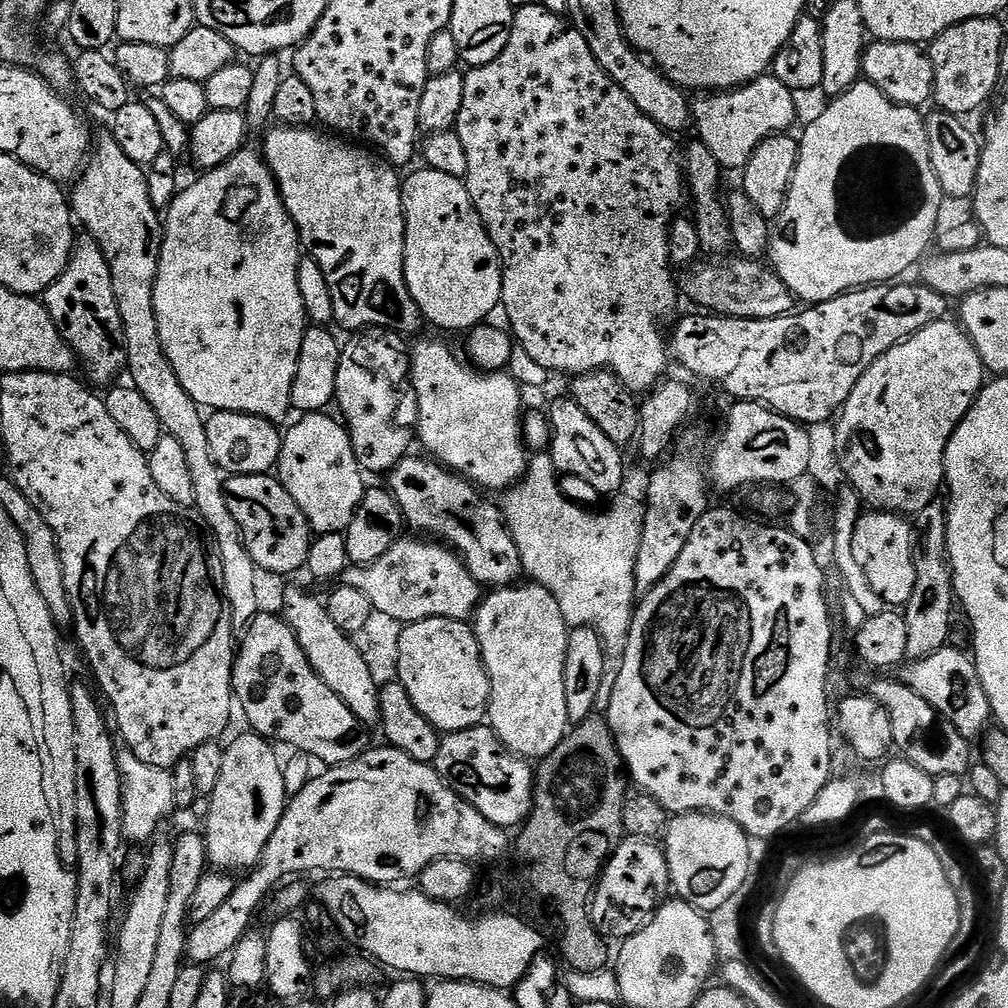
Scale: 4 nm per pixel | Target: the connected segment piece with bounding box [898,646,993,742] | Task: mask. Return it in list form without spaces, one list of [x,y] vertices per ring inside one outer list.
[[[945,646],[934,654],[921,660],[905,663],[899,669],[898,679],[901,684],[910,686],[918,698],[926,698],[938,715],[950,722],[970,742],[989,727],[993,719],[992,707],[986,698],[986,690],[978,678],[975,659],[967,651],[959,652],[953,646]]]

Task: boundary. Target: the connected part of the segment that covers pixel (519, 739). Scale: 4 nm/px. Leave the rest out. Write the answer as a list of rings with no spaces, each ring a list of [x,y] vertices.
[[[520,582],[515,586],[498,588],[489,591],[476,606],[474,613],[474,631],[478,638],[478,646],[482,654],[482,662],[486,666],[486,674],[490,678],[490,702],[488,703],[487,723],[496,732],[499,738],[511,752],[525,758],[543,758],[549,756],[557,746],[564,740],[570,728],[570,721],[566,714],[566,682],[564,681],[564,667],[566,666],[566,650],[568,649],[569,624],[562,618],[562,610],[558,610],[558,602],[554,602],[554,594],[540,584],[531,582]]]

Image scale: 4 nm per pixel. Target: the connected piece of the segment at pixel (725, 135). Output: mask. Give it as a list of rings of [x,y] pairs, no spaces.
[[[771,74],[759,76],[749,84],[719,94],[704,94],[693,99],[692,124],[695,135],[718,158],[721,169],[743,170],[756,147],[766,138],[787,133],[796,120],[797,97]]]

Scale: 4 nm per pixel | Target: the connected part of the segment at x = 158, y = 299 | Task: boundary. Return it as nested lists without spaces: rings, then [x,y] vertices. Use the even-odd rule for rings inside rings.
[[[242,150],[234,158],[230,158],[222,166],[207,169],[193,182],[189,188],[181,187],[172,199],[172,205],[166,210],[162,220],[162,239],[160,242],[160,261],[158,274],[154,282],[154,314],[158,322],[158,334],[162,342],[162,350],[174,370],[178,374],[178,382],[194,398],[201,409],[218,412],[241,412],[251,416],[261,416],[274,425],[283,425],[288,412],[293,411],[291,404],[291,387],[294,386],[295,374],[298,370],[299,351],[302,350],[304,331],[310,321],[304,303],[302,290],[298,290],[298,270],[302,259],[300,235],[286,210],[280,197],[280,188],[276,179],[264,163],[259,151]]]

